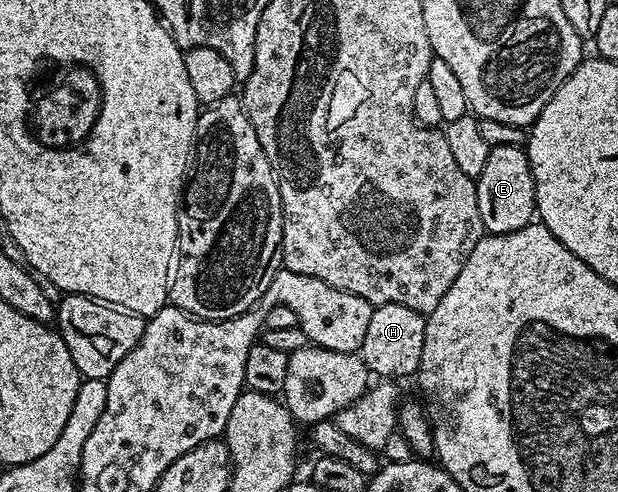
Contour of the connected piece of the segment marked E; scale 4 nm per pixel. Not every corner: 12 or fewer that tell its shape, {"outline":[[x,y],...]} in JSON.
{"outline":[[494,146],[475,179],[490,234],[534,221],[537,201],[521,146]]}

